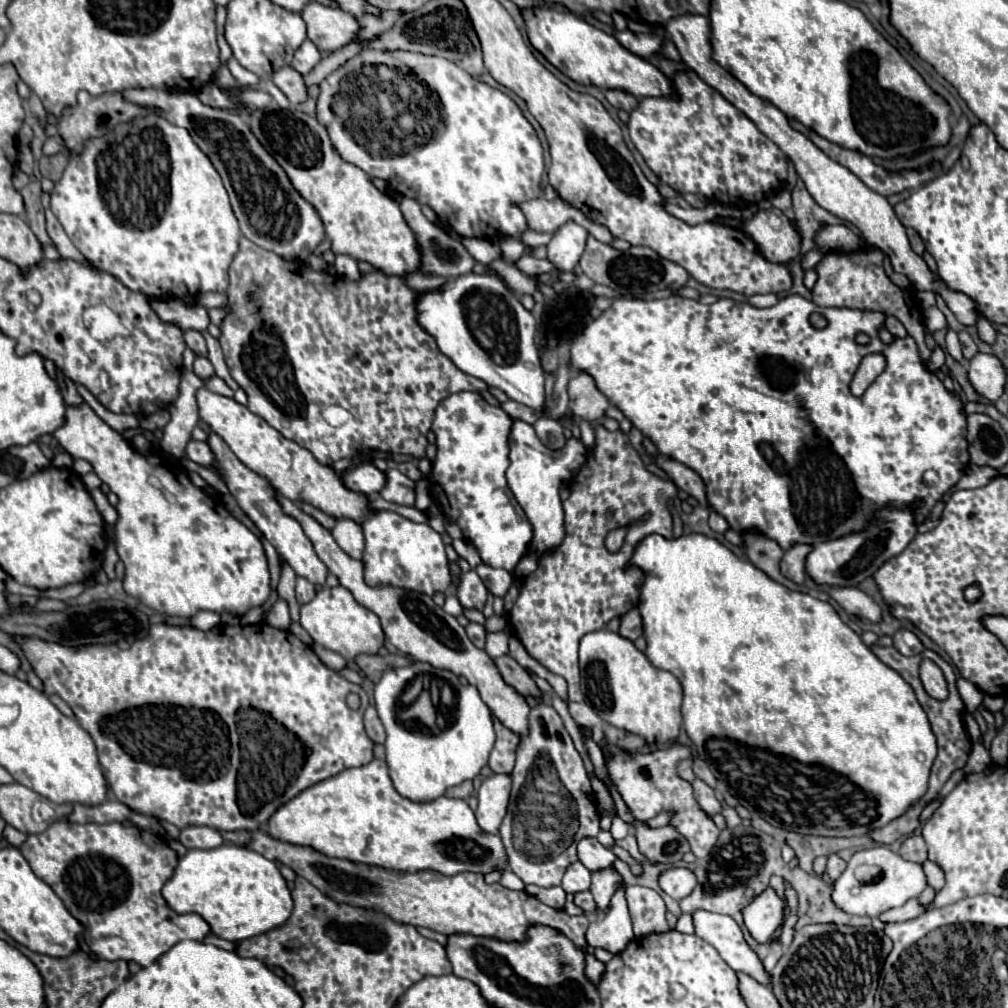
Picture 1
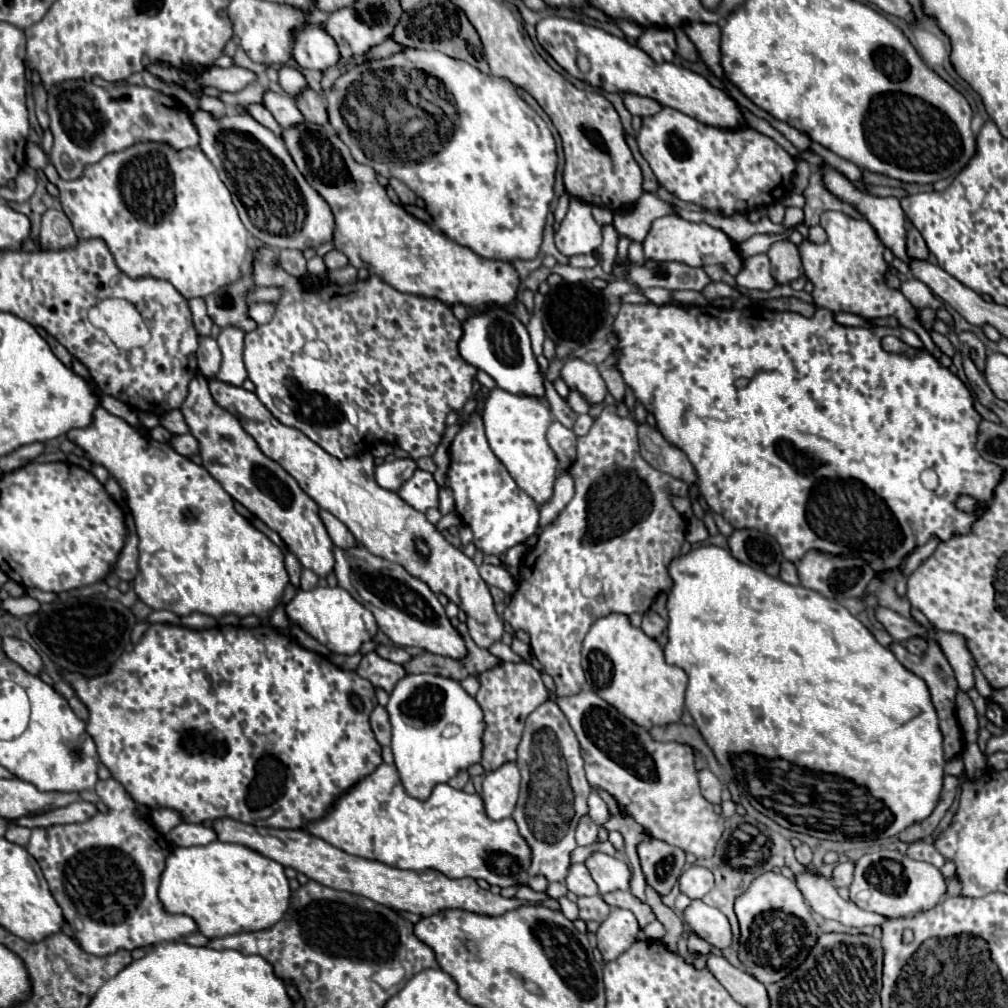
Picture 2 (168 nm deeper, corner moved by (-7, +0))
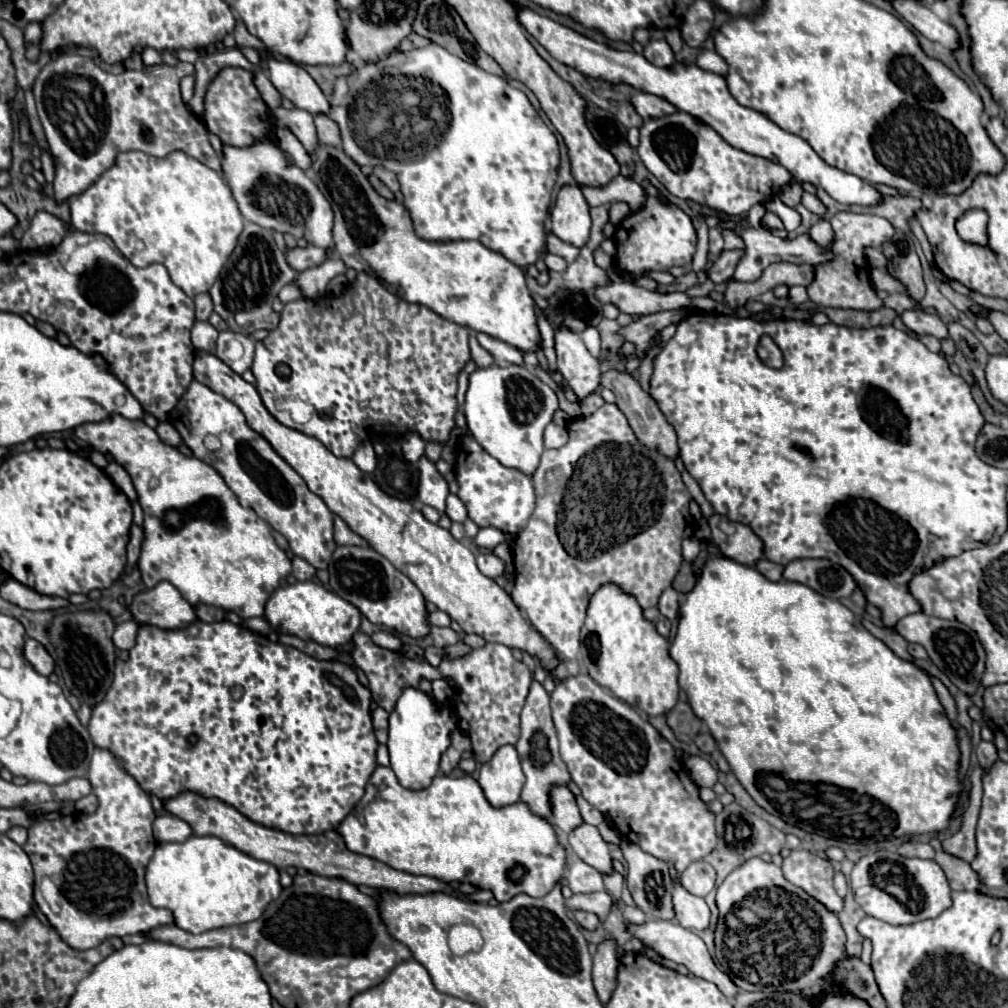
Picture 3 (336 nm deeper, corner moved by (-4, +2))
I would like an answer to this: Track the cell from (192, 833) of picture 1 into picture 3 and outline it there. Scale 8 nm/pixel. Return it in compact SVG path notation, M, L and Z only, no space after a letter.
M172 814L156 816L152 830L154 830L154 838L158 842L182 842L192 836L192 828L184 820L176 818Z

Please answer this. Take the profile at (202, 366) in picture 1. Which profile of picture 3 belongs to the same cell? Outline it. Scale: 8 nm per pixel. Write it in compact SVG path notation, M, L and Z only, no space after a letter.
M196 320L192 326L192 344L196 350L206 350L206 352L216 352L216 338L218 330L210 322Z

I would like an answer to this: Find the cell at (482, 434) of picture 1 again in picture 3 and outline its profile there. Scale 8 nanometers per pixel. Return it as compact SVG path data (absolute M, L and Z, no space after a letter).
M464 436L456 450L456 480L460 484L458 496L468 508L468 518L480 528L494 526L506 534L516 534L526 528L536 500L532 478L520 470L502 466L472 436Z

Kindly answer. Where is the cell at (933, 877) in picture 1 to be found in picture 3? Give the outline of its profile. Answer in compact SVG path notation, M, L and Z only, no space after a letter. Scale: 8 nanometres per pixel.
M974 768L970 782L972 782L972 790L970 790L970 806L964 812L964 820L962 826L956 834L948 836L942 842L944 852L962 858L966 862L972 862L976 858L976 822L978 822L978 812L980 812L980 802L982 802L982 768Z

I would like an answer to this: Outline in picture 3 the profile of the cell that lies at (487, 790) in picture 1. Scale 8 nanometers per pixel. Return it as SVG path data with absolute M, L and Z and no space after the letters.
M510 744L500 746L496 754L486 764L482 764L478 782L488 802L496 808L518 802L520 790L524 786L524 772L520 768L516 748Z

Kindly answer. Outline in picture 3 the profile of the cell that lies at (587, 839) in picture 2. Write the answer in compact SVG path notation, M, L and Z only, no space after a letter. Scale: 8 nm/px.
M552 786L550 790L550 806L552 806L552 822L562 832L572 832L578 824L582 824L582 816L574 802L574 794L566 786Z

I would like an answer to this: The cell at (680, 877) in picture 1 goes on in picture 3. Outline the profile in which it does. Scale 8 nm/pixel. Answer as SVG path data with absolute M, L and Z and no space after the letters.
M692 862L684 872L682 872L682 884L688 892L696 896L706 896L714 886L716 886L716 870L706 864L706 862Z

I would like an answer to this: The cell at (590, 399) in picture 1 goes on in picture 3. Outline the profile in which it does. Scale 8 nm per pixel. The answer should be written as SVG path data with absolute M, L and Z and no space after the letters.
M558 326L554 330L554 348L558 358L558 370L568 380L572 392L578 400L594 394L598 388L600 362L590 356L578 332L572 332L566 326Z

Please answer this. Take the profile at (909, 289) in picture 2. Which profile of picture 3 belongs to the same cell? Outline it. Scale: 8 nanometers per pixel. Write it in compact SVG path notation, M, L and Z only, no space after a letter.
M872 268L870 270L870 280L872 286L876 290L886 290L886 292L906 292L902 284L898 284L898 280L894 280L886 270L882 268Z

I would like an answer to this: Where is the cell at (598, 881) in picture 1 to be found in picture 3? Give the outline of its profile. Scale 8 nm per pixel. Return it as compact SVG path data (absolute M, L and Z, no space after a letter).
M580 824L570 832L570 848L590 866L598 868L600 874L610 874L612 868L612 856L610 846L604 842L596 826Z

